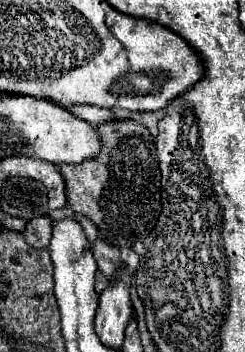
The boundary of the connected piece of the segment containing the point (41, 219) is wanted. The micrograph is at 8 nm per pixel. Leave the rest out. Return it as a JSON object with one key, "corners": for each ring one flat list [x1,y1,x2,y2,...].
{"corners":[[37,216,33,218,33,226,27,226,27,242,35,248,47,248,51,242,53,220,49,216]]}

